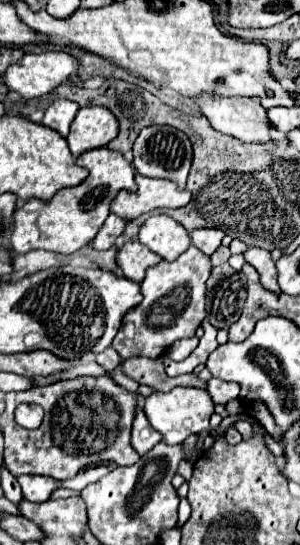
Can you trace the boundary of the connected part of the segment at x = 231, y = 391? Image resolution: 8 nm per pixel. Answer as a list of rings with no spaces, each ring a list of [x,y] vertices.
[[[211,378],[207,392],[209,392],[209,396],[211,396],[211,400],[215,404],[223,404],[225,406],[231,398],[235,400],[239,396],[239,386],[233,384],[233,382],[223,382],[219,378]]]

